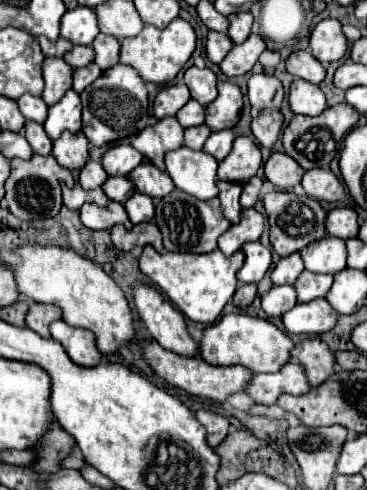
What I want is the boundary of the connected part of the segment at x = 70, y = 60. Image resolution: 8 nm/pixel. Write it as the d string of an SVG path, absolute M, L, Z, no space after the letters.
M74 45L72 51L68 51L68 55L64 55L64 61L68 65L72 65L74 69L88 65L90 61L94 61L94 49L90 45Z

